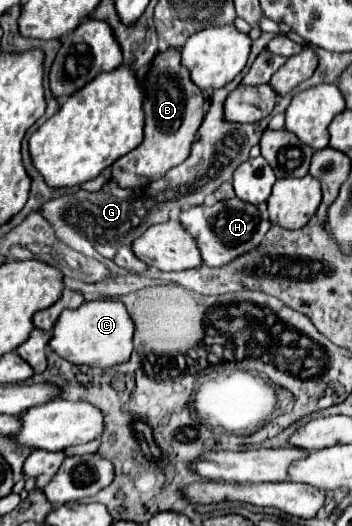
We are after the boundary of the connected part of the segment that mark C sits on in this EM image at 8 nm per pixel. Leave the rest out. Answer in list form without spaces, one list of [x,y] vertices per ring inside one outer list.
[[[97,299],[97,301],[85,301],[77,309],[63,311],[53,327],[49,347],[59,357],[75,365],[111,367],[131,357],[133,351],[131,339],[133,339],[133,321],[123,303],[117,299]]]

